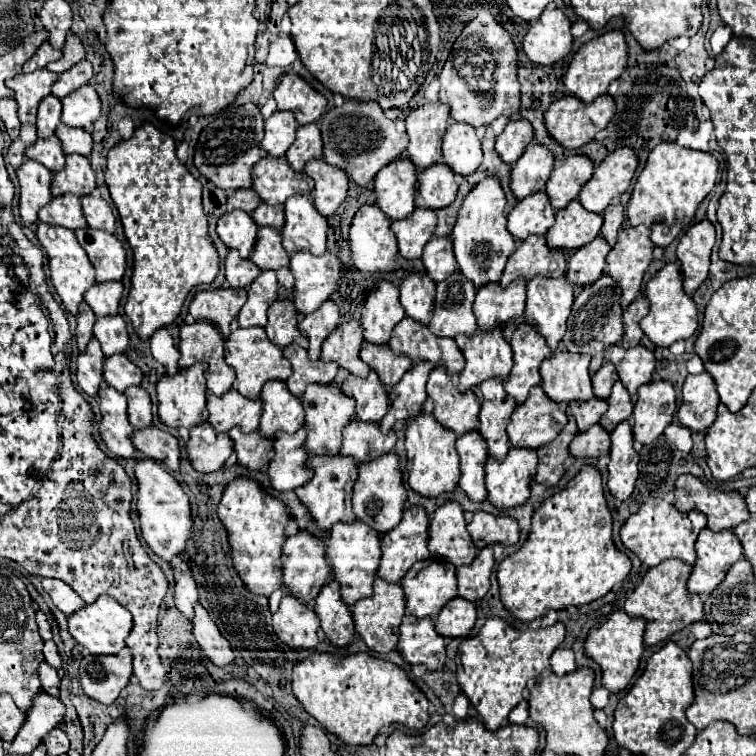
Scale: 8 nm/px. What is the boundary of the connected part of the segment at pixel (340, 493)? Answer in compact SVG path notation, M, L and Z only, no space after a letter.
M316 455L308 459L308 465L314 469L310 483L296 489L300 501L308 507L308 513L316 519L318 529L330 529L338 521L354 521L352 513L352 487L358 477L358 463L346 455Z

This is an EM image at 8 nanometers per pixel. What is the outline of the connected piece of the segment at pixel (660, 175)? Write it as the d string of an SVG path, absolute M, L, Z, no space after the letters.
M660 143L650 155L648 163L638 175L626 215L630 225L646 225L652 229L652 241L658 247L670 245L682 231L690 227L690 221L700 201L712 191L716 183L718 161L712 153L680 147L678 143Z

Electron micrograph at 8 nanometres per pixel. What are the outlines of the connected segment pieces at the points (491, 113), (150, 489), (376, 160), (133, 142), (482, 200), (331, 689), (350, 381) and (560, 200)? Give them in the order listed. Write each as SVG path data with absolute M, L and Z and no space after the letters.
M482 5L478 15L466 23L454 41L450 57L440 71L440 101L448 103L452 117L472 127L490 125L498 115L514 115L520 107L520 83L516 77L518 49L512 35L494 19L490 7Z
M144 459L136 465L136 479L138 479L138 505L136 507L140 513L142 535L148 547L156 555L160 555L164 561L174 559L174 555L182 555L194 533L190 499L184 493L182 485L152 459Z
M346 99L340 107L330 109L318 121L318 127L324 141L324 161L344 169L346 175L360 187L368 185L368 181L384 165L398 159L406 149L406 131L400 131L396 123L384 115L382 107L376 101Z
M144 123L130 139L122 139L108 151L106 185L120 213L126 239L134 251L132 289L128 293L124 311L134 323L136 333L142 339L148 339L158 327L170 325L180 315L182 303L192 287L200 283L212 283L218 275L220 257L214 243L208 239L208 221L202 209L202 185L178 159L174 139L156 129L152 123Z
M496 175L486 177L478 183L462 201L456 215L456 225L452 229L452 243L460 271L476 285L482 287L490 281L500 281L508 255L516 249L516 239L506 229L506 195L502 191Z
M312 651L304 661L294 665L292 675L292 691L302 703L302 707L320 723L326 731L338 735L348 745L370 745L378 731L384 725L402 723L410 729L422 729L428 723L428 699L414 685L404 669L390 661L380 661L368 653L348 653L348 655L334 655L334 653L320 653Z
M370 373L366 379L358 375L348 375L342 383L342 391L356 399L356 417L362 421L374 421L378 423L386 415L388 407L388 395L386 387L382 387L382 381L378 375Z
M570 155L554 167L548 183L546 193L550 197L552 207L564 209L572 199L578 197L582 185L592 177L594 161L588 155Z

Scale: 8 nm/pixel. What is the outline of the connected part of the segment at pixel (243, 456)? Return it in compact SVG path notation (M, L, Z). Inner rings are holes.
M234 427L234 431L230 431L228 435L234 441L240 465L246 465L250 469L262 469L274 457L274 439L266 439L264 435L260 435L258 429L246 435L238 431L238 427Z

